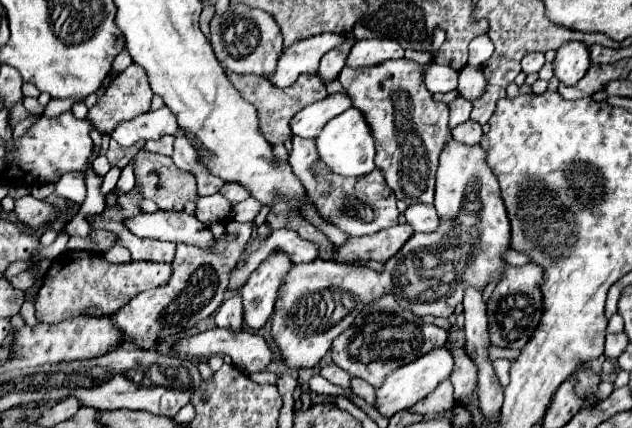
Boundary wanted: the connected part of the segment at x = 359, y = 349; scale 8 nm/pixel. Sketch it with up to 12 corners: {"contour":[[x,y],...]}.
{"contour":[[392,293],[362,307],[332,361],[372,387],[442,347]]}

